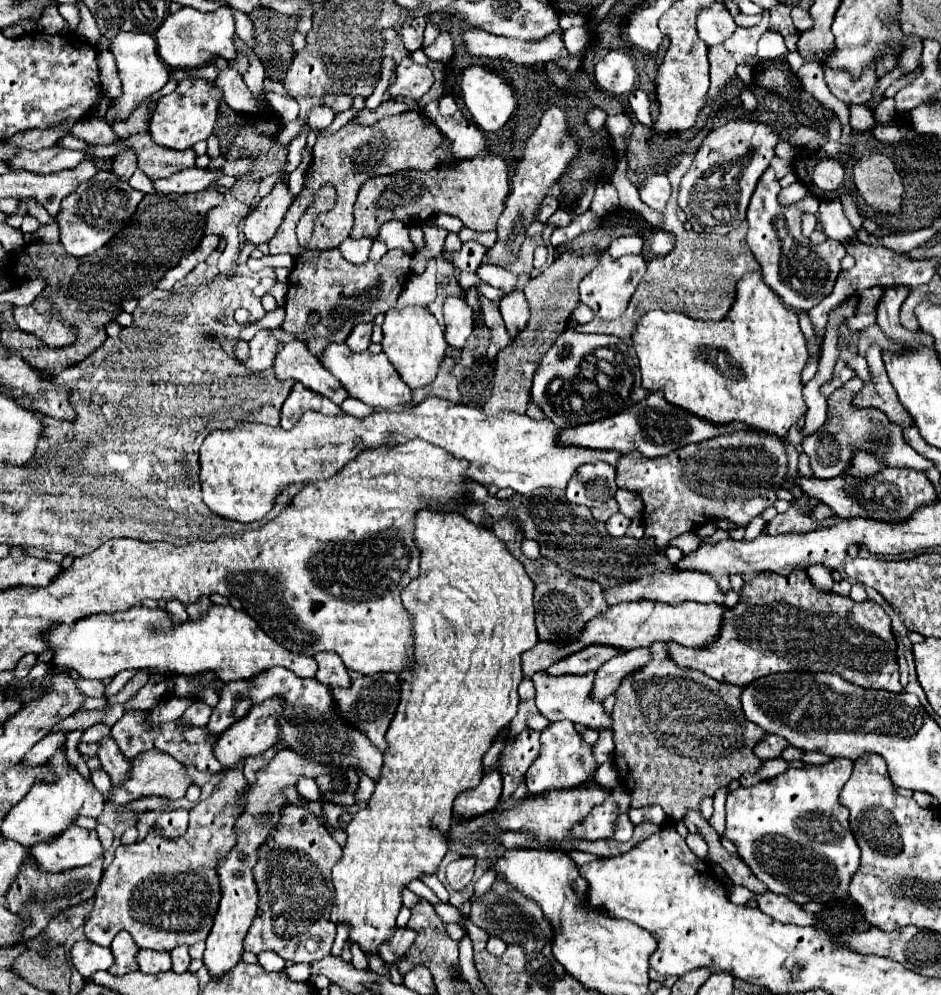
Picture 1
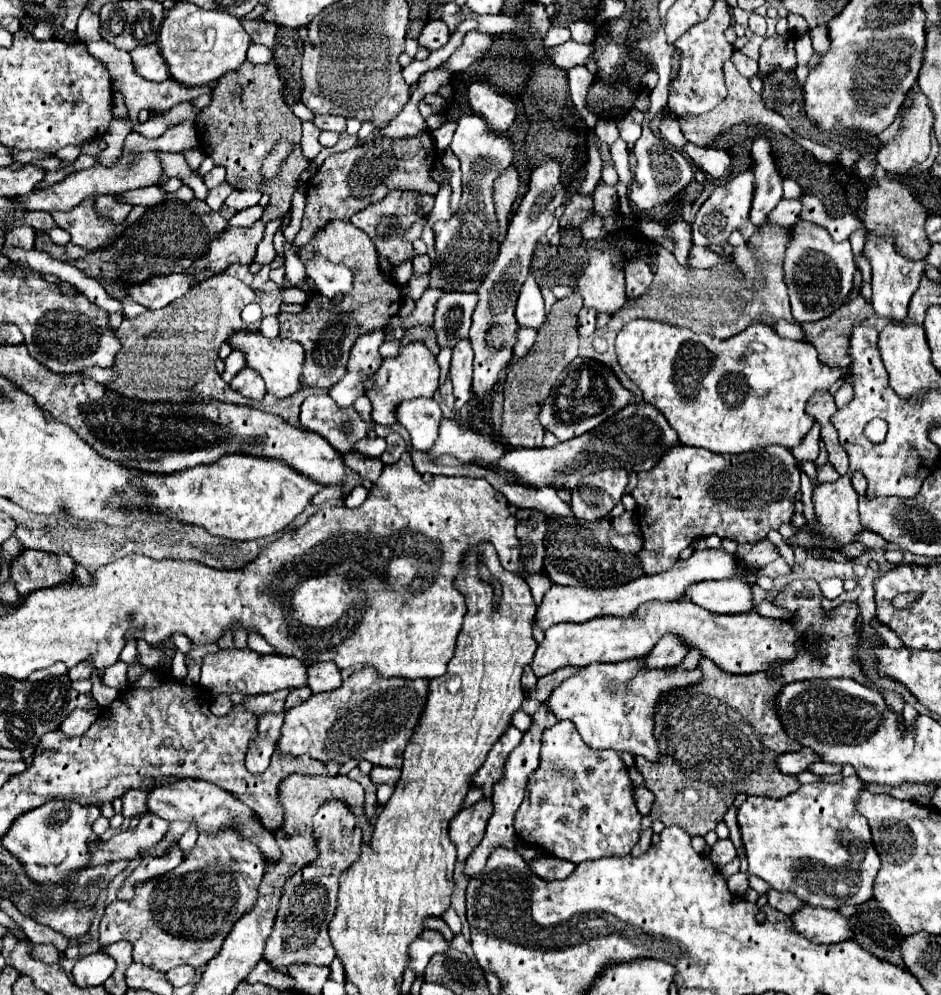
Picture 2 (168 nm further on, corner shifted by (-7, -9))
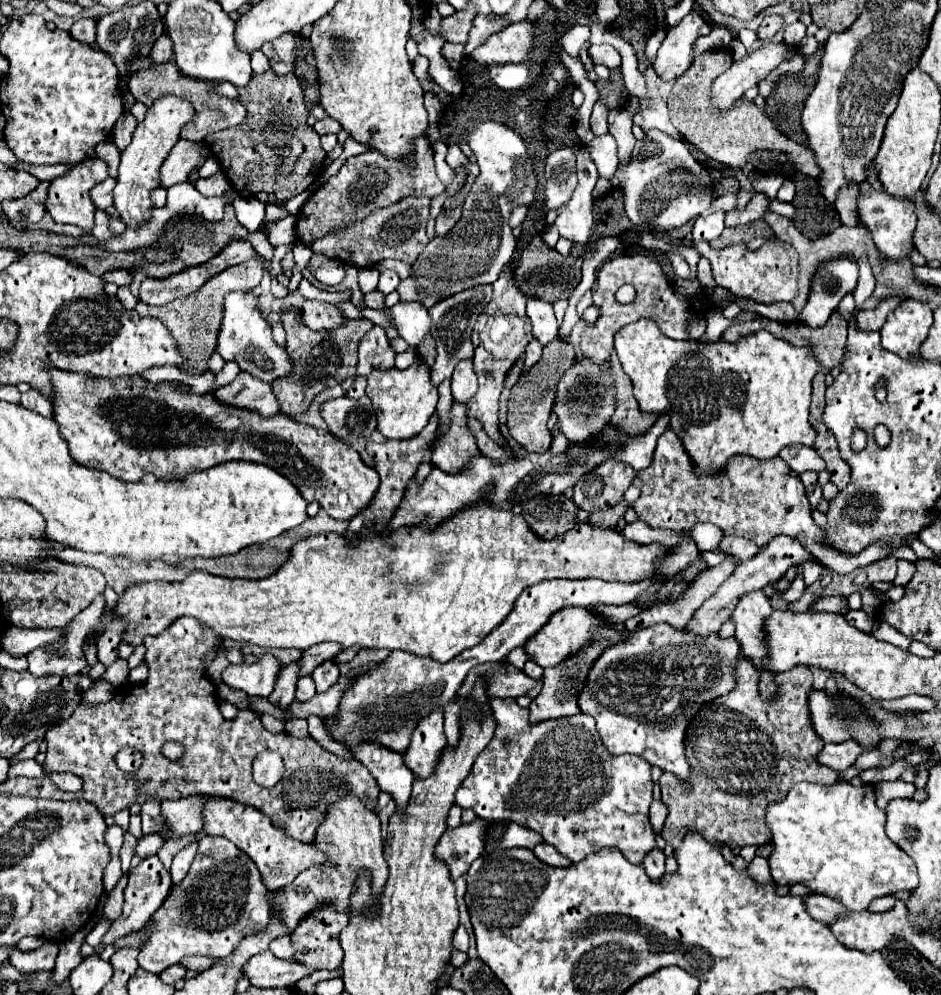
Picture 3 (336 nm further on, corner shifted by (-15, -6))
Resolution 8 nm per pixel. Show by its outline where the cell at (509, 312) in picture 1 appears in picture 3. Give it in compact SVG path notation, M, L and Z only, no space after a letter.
M532 339L532 341L528 343L528 347L526 347L526 357L524 357L522 373L526 373L528 369L532 369L532 365L534 365L534 363L538 363L540 355L542 355L542 345L540 345L536 339Z

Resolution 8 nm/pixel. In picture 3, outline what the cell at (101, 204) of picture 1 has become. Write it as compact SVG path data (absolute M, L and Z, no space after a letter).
M90 159L84 161L80 165L76 165L74 169L70 169L66 175L56 177L50 181L48 187L48 197L46 197L46 211L52 215L52 219L56 223L70 223L70 225L78 225L82 227L86 233L92 231L94 227L94 205L92 199L88 195L88 191L98 185L100 181L104 181L108 177L108 165L104 161L98 159Z

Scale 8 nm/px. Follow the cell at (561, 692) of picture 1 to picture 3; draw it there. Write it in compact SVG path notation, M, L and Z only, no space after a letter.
M666 623L638 629L632 633L632 637L628 637L628 641L606 649L592 665L586 687L580 693L580 709L596 719L598 733L612 755L638 755L646 759L652 767L674 773L684 785L690 785L690 765L684 755L686 727L698 709L734 689L738 659L740 645L736 637L722 639L718 633L700 637L686 627L678 629Z

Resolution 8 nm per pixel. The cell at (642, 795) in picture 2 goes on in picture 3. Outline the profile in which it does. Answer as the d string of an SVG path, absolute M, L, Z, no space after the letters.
M660 799L650 805L650 823L652 823L656 835L662 831L662 825L664 825L664 817L666 815L668 815L668 809L666 809L666 805Z

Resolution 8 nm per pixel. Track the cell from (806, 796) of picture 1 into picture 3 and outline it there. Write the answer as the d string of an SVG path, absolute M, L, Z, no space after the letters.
M848 781L836 785L798 783L790 789L788 797L780 803L768 805L768 827L772 829L774 853L768 857L772 877L778 885L802 883L814 893L838 899L850 911L866 911L872 899L912 891L918 885L914 861L886 835L886 813L876 807L872 785L854 787Z

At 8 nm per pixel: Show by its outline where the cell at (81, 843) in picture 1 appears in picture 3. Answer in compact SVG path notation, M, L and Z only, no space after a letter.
M192 795L186 799L162 803L162 817L172 829L170 839L194 835L202 829L202 825L204 825L204 815L202 815L204 801L206 801L204 795Z

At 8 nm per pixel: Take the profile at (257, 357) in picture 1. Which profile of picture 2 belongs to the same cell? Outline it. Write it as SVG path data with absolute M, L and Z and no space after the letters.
M244 366L230 382L230 386L240 392L246 398L254 398L254 400L262 400L262 396L266 394L266 386L264 380L258 372L252 372L252 368Z

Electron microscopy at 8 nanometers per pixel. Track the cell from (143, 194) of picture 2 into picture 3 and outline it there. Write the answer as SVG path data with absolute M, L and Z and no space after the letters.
M112 177L104 179L100 185L96 185L96 187L92 189L92 193L90 193L92 203L94 203L98 209L102 209L102 211L110 209L110 207L112 207L112 189L114 189L114 179L112 179Z

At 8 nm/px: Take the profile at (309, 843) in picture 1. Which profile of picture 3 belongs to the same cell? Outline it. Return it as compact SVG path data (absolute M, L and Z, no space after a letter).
M320 907L314 911L290 935L296 949L296 961L310 969L340 971L342 947L338 935L346 925L346 913L336 913L332 907Z

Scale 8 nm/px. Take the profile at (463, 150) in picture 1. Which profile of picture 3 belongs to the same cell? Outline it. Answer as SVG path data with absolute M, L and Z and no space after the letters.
M494 121L472 123L472 127L466 131L466 143L476 155L480 175L472 185L472 191L464 203L462 217L454 229L444 237L434 237L412 265L410 277L400 281L398 293L402 303L418 301L430 309L454 293L474 285L494 283L502 267L514 255L516 239L508 219L514 207L534 203L538 181L532 169L532 159L520 135Z

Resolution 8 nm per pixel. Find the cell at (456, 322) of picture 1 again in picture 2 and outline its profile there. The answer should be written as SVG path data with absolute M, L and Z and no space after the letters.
M468 338L460 340L454 346L452 352L452 364L450 364L450 378L454 384L454 396L456 396L456 408L462 408L470 400L470 386L472 386L472 344Z

